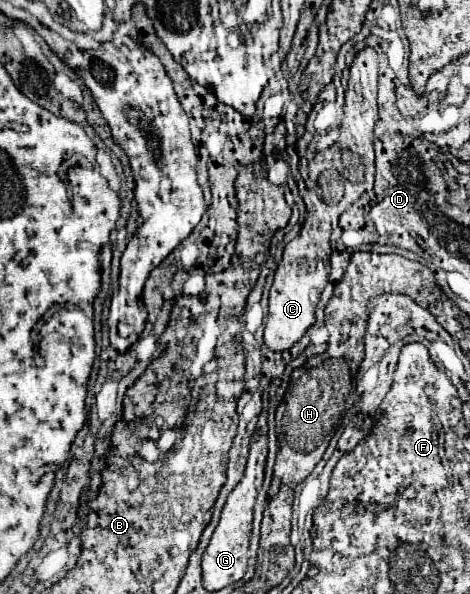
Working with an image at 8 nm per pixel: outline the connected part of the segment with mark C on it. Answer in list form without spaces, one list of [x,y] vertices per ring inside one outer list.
[[[366,46],[360,50],[350,66],[350,80],[348,80],[348,90],[346,90],[346,106],[344,106],[344,126],[342,126],[342,140],[336,142],[334,146],[316,152],[314,158],[308,164],[308,180],[306,180],[306,194],[302,196],[306,202],[306,220],[302,226],[302,234],[294,238],[292,242],[286,244],[282,262],[278,264],[274,284],[270,288],[270,304],[268,304],[268,318],[264,326],[264,342],[272,352],[284,352],[292,348],[304,332],[316,322],[314,320],[314,308],[320,300],[320,294],[324,286],[328,284],[330,276],[330,232],[334,224],[338,224],[338,216],[354,204],[366,190],[372,190],[374,186],[374,124],[378,116],[378,106],[376,106],[376,80],[378,80],[378,54],[374,48]]]

